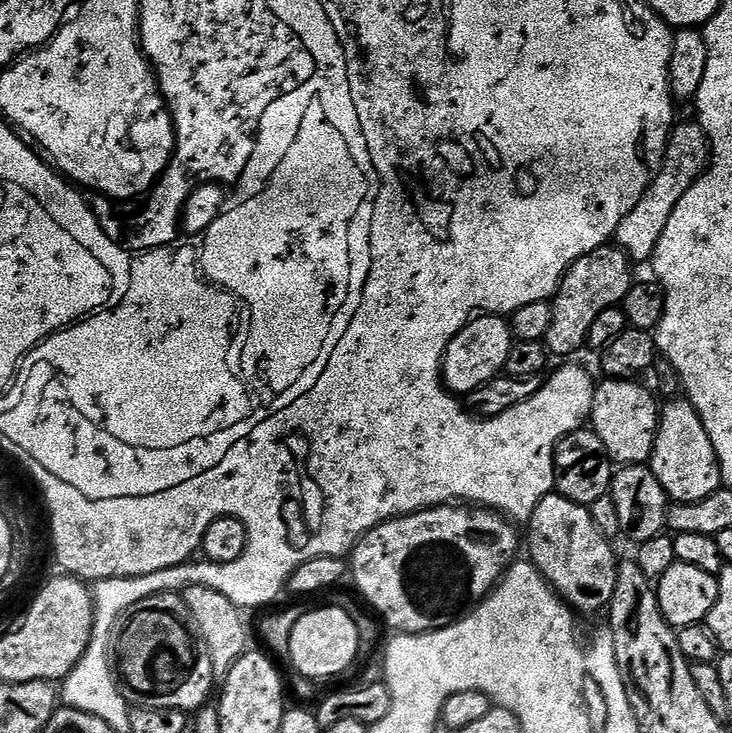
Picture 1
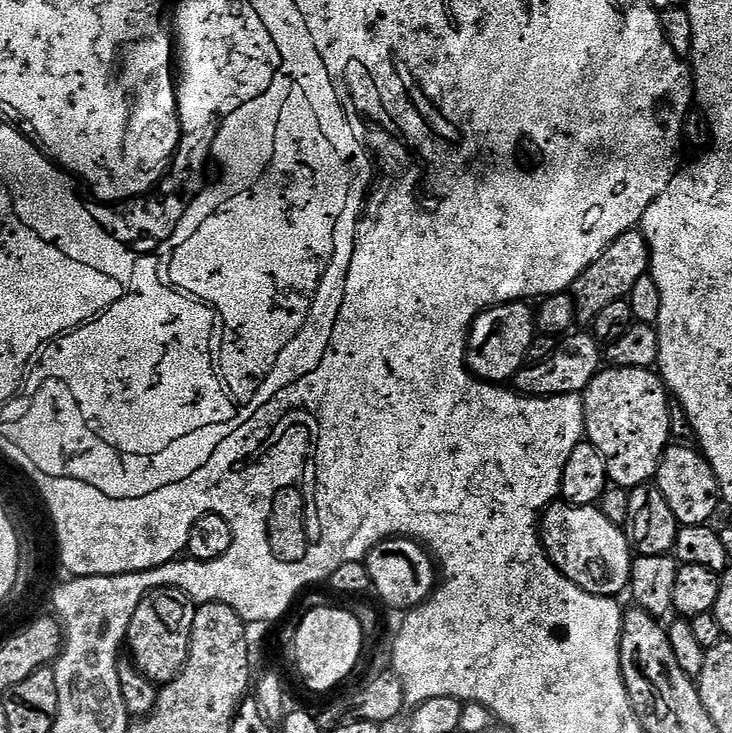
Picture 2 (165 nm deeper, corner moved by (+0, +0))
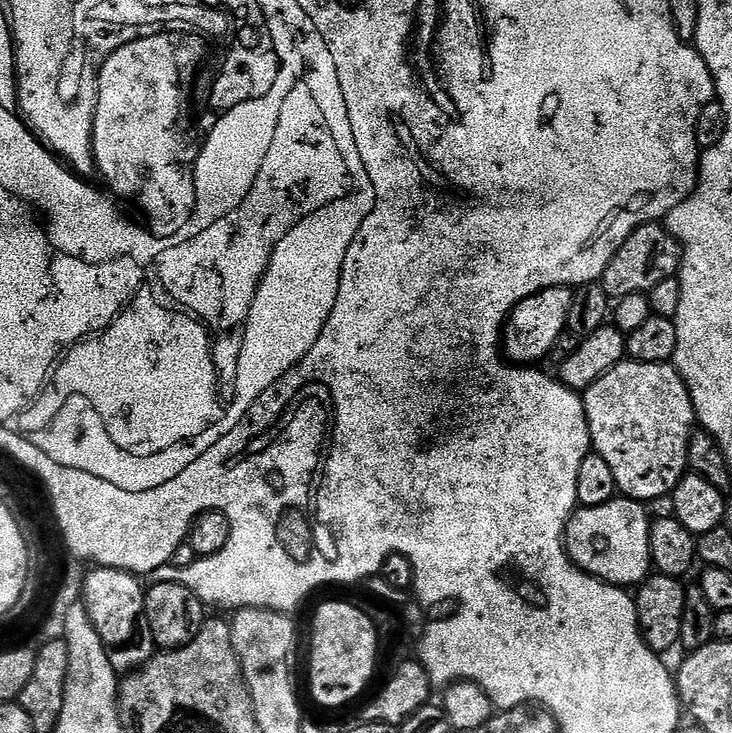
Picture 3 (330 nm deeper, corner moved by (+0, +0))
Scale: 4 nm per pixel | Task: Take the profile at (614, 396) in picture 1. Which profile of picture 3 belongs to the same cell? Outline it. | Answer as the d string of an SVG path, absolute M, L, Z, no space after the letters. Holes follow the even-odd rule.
M625 358L618 366L614 366L614 370L598 378L598 382L594 382L594 386L583 393L583 397L592 448L595 455L606 458L617 489L627 499L641 502L671 497L689 467L688 440L697 423L688 388L675 367L671 363L651 364Z

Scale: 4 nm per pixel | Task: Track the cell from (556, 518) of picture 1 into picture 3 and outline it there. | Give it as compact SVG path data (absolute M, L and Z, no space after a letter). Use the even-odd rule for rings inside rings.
M617 498L602 506L577 507L564 531L564 548L584 572L617 586L639 586L653 571L650 534L653 521L638 500Z

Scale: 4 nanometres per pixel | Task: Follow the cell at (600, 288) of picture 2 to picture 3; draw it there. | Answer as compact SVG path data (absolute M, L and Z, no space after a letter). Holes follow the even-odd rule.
M653 222L635 228L626 242L610 258L602 277L602 287L609 298L626 294L649 293L658 282L673 279L680 271L682 249L679 242L668 233L663 223Z

